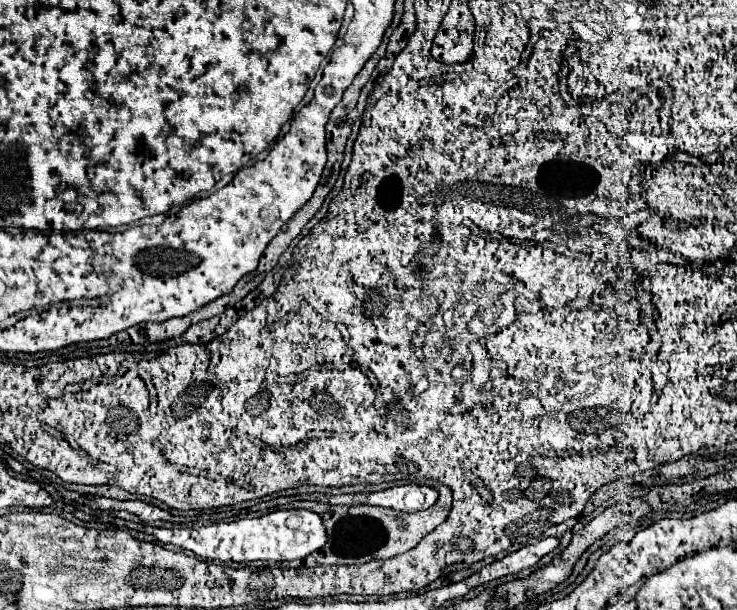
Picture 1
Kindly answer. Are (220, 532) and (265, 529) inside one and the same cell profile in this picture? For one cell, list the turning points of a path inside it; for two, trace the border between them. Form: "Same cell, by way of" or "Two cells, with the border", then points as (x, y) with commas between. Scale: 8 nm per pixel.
Same cell, by way of (243, 529)

